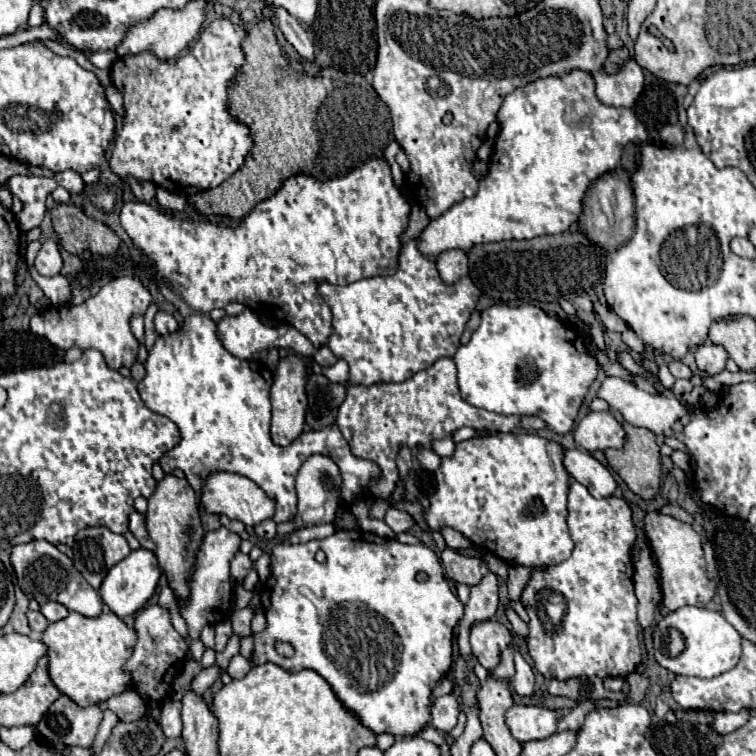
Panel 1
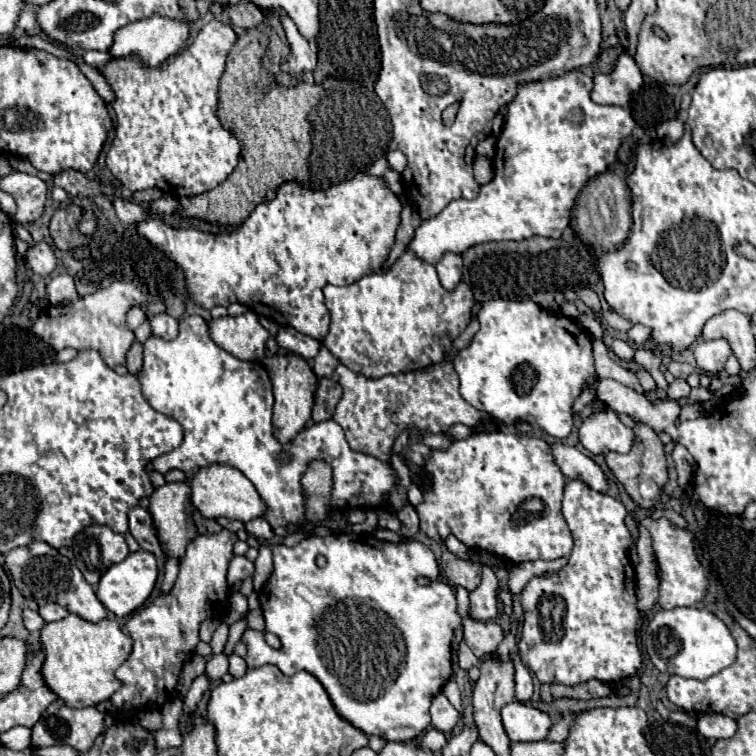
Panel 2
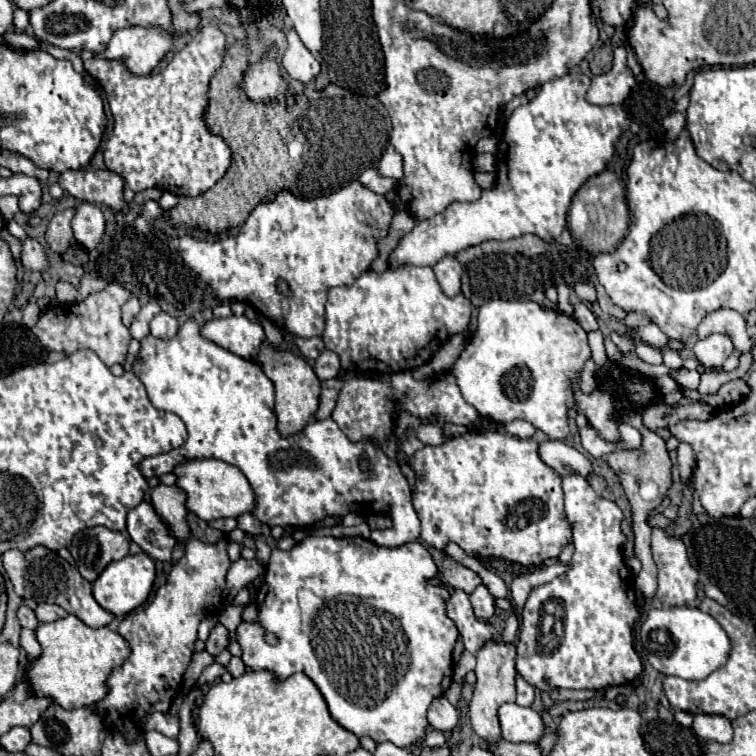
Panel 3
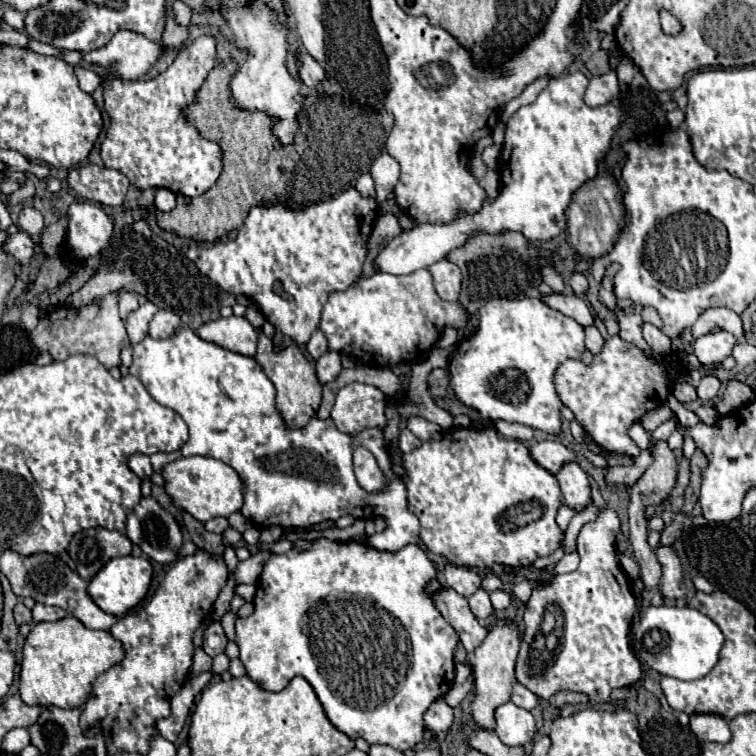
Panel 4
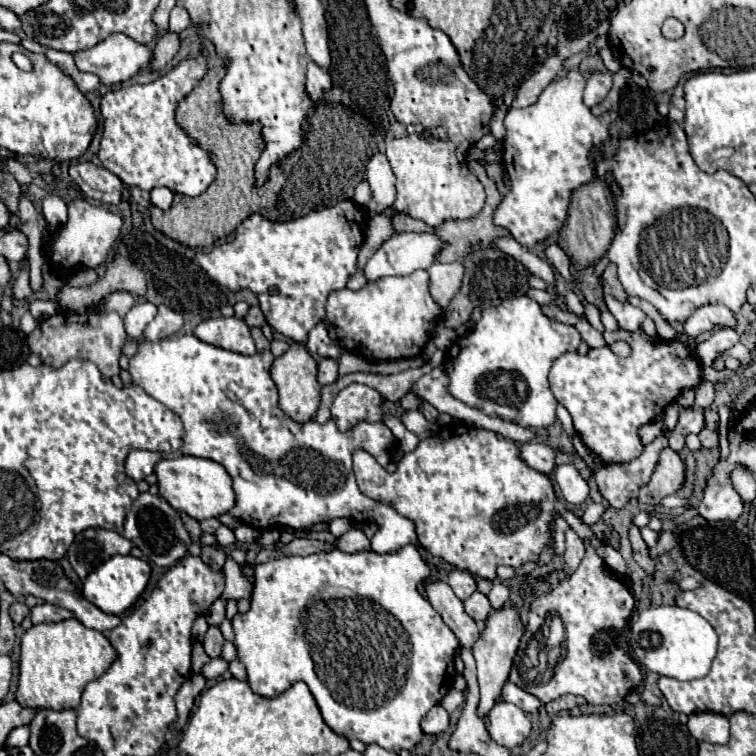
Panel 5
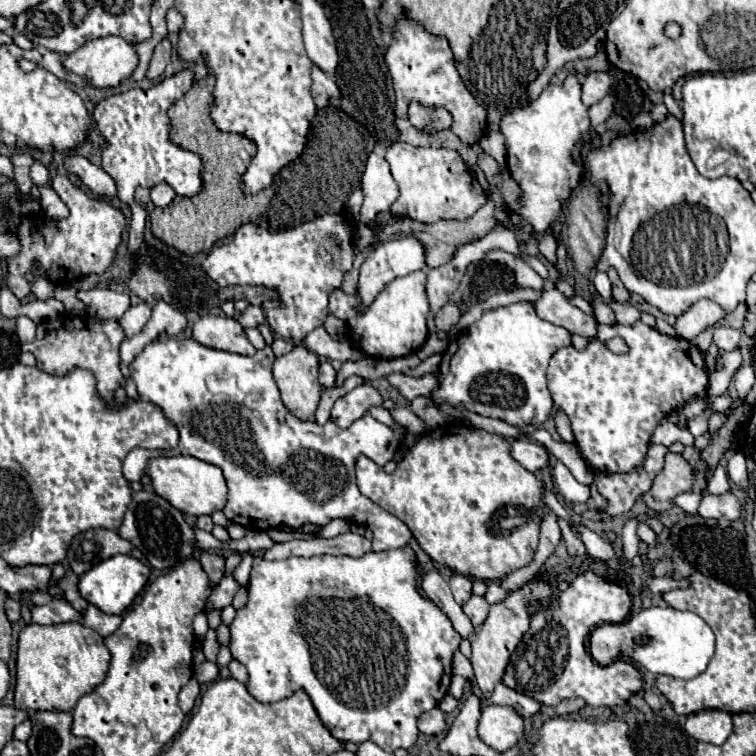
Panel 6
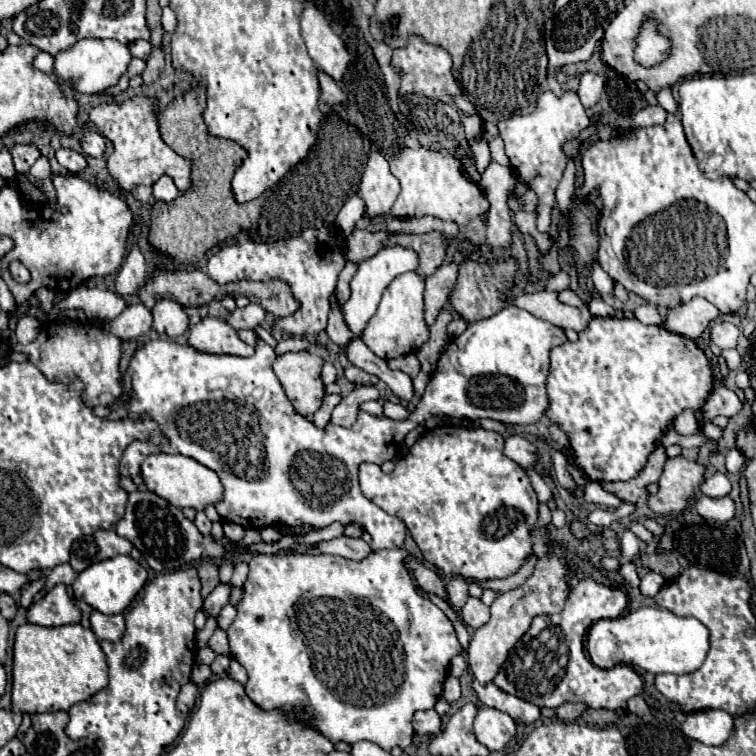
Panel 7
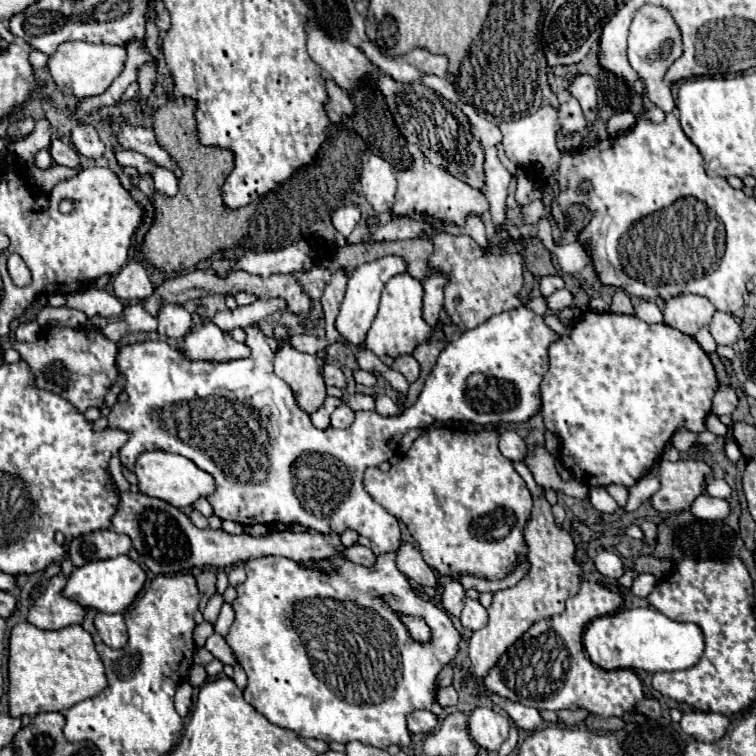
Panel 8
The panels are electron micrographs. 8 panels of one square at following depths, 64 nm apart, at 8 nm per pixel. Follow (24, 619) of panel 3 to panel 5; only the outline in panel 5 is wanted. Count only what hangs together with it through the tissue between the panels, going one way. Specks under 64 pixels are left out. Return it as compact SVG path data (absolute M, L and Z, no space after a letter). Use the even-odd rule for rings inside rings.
M14 602L12 608L10 608L10 616L12 616L12 620L14 620L16 624L20 624L26 616L30 616L30 610L28 610L22 602Z

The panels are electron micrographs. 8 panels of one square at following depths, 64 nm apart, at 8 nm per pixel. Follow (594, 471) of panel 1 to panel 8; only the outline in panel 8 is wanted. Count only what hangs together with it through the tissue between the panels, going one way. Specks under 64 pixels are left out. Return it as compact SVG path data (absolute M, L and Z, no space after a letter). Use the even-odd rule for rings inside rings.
M506 430L506 432L502 432L502 436L500 436L500 452L502 452L506 458L514 460L514 462L524 462L524 456L526 456L526 452L528 452L528 446L526 446L526 442L524 442L516 432Z

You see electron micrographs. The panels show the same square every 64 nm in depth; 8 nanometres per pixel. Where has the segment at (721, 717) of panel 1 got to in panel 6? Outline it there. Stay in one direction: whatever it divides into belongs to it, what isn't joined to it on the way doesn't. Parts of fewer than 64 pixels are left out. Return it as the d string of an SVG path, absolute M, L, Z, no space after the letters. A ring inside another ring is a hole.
M702 710L688 716L686 732L700 742L724 744L732 734L732 718L722 710Z

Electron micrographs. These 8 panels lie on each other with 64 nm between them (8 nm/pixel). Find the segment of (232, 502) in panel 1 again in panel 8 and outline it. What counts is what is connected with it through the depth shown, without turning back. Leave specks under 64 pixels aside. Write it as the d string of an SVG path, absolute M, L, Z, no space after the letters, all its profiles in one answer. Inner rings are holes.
M144 452L144 454L140 454L140 458L136 460L134 474L138 476L140 492L154 496L154 498L160 498L176 508L192 506L198 498L208 498L216 490L216 484L208 472L200 470L192 460L188 460L180 454L170 454L170 452Z

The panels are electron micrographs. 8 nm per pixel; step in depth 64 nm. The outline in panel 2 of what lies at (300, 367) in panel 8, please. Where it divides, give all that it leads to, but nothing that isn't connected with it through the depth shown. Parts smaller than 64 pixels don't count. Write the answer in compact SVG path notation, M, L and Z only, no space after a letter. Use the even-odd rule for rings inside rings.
M278 354L272 358L264 358L264 366L272 378L272 386L274 386L274 416L272 416L272 424L274 424L274 436L278 442L286 444L290 442L310 420L310 412L312 412L312 404L314 404L314 388L316 388L316 376L310 370L308 362L302 356L296 354Z

